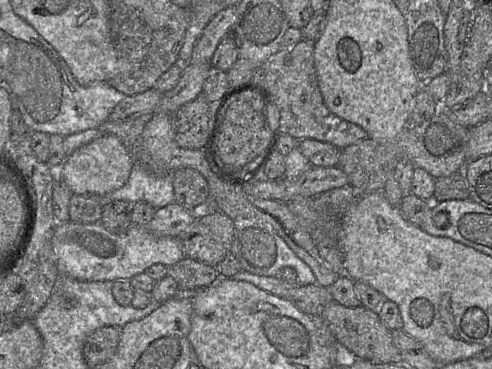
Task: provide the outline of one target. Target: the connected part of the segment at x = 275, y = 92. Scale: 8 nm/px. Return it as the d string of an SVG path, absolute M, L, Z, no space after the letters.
M301 40L292 48L279 50L262 66L265 70L264 86L261 86L268 106L274 104L279 111L279 129L276 134L286 133L301 139L328 142L339 149L368 138L367 132L350 121L333 114L321 95L314 62L315 41Z

